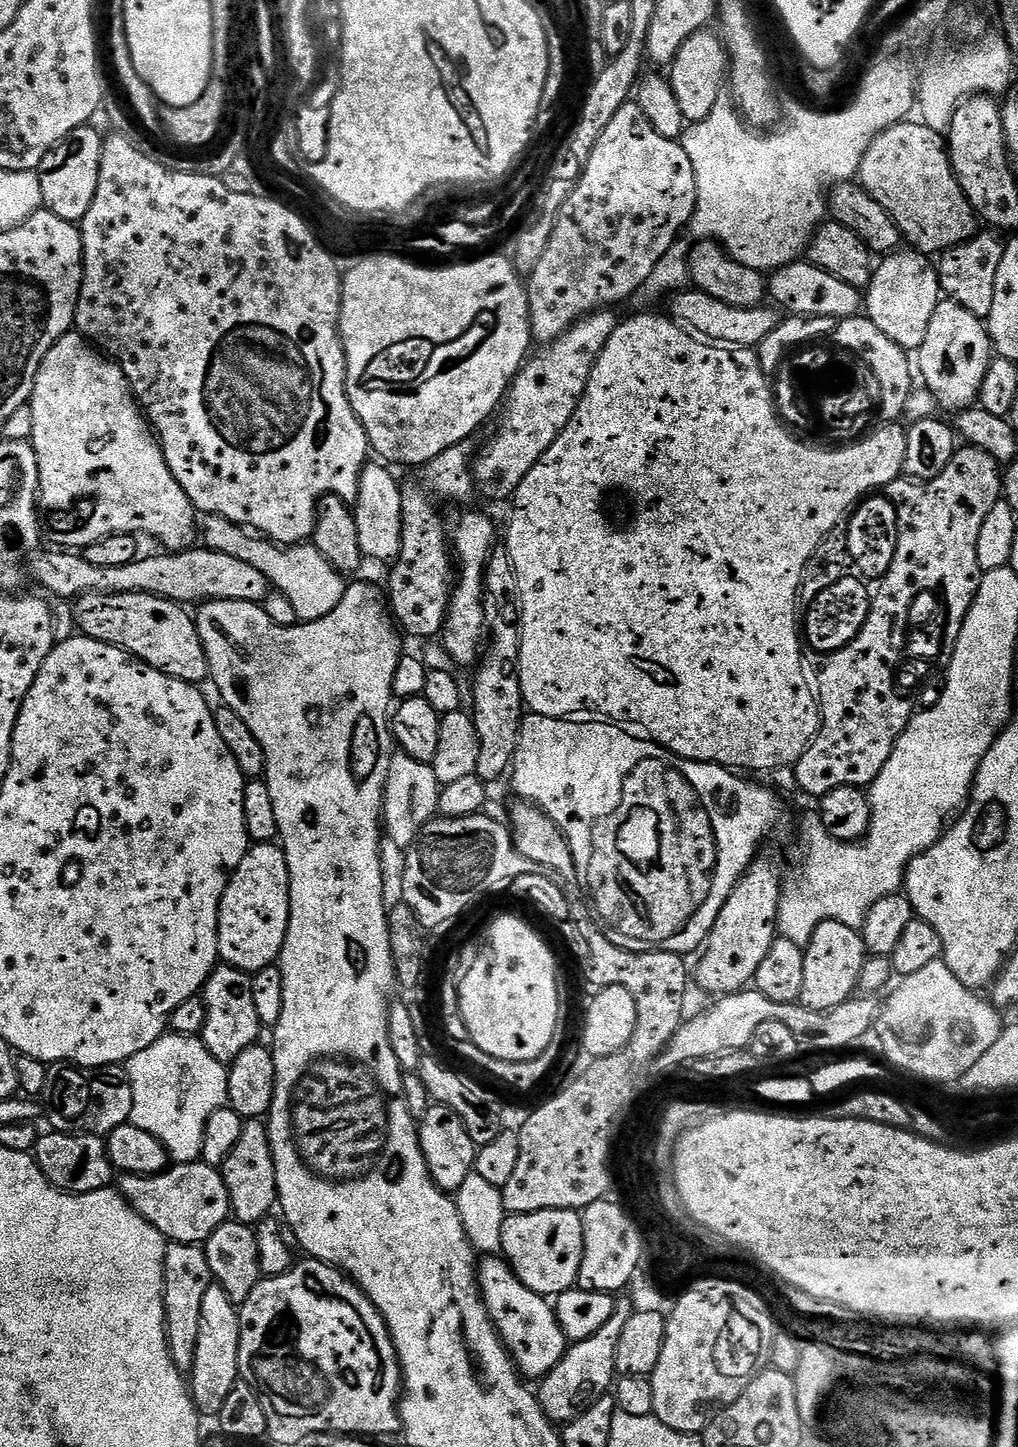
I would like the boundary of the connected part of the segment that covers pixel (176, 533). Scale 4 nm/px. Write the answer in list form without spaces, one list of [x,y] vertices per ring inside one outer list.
[[[73,330],[67,332],[58,342],[54,342],[51,350],[44,355],[40,363],[40,369],[36,375],[36,381],[32,387],[30,401],[33,410],[33,432],[30,439],[34,454],[38,458],[38,490],[36,491],[36,503],[38,515],[45,533],[52,535],[53,545],[64,550],[83,550],[90,542],[96,542],[103,536],[118,536],[121,534],[141,534],[145,532],[153,536],[160,544],[165,544],[169,553],[183,552],[193,547],[198,536],[198,513],[196,507],[190,502],[186,490],[178,486],[174,474],[170,474],[170,466],[166,462],[163,450],[156,438],[156,433],[148,423],[145,413],[142,411],[137,399],[132,394],[132,386],[129,384],[126,374],[117,366],[115,360],[105,353],[97,350],[89,341],[85,340],[79,332]]]

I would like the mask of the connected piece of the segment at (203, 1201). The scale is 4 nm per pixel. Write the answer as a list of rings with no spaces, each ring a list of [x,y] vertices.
[[[203,1162],[173,1163],[153,1176],[124,1174],[119,1180],[118,1191],[124,1201],[146,1218],[150,1226],[157,1228],[165,1241],[200,1246],[210,1238],[210,1234],[214,1234],[214,1230],[218,1230],[218,1226],[229,1223],[232,1207],[220,1168],[211,1168]]]

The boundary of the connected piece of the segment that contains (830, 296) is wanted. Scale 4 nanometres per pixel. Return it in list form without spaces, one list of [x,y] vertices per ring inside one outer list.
[[[807,262],[781,264],[767,277],[766,292],[773,305],[794,316],[827,316],[839,322],[847,316],[857,315],[862,308],[861,289],[850,286],[842,282],[842,278],[834,278],[832,272]]]

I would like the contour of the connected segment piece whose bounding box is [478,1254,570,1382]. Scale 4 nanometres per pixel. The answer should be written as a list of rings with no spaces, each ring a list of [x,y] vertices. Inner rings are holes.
[[[496,1254],[485,1255],[479,1261],[478,1283],[488,1316],[521,1377],[536,1382],[554,1370],[570,1343],[562,1334],[562,1326],[558,1326],[555,1307],[545,1297],[522,1286],[507,1260]]]

